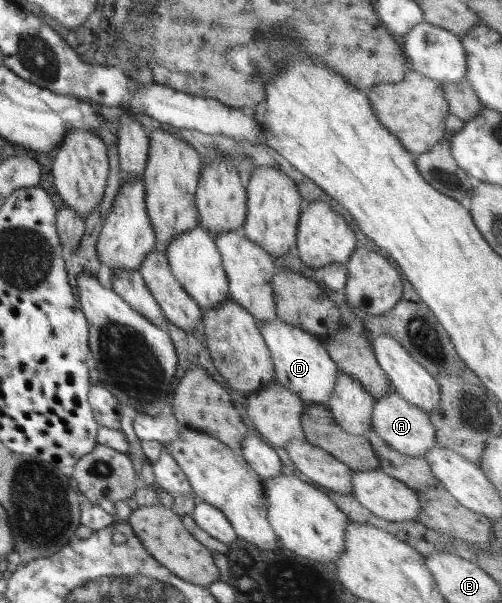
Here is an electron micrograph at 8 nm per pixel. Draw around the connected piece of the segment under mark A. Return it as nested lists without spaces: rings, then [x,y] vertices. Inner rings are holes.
[[[394,389],[385,397],[375,400],[372,413],[372,430],[385,443],[405,455],[422,456],[436,443],[436,431],[430,415],[420,407],[405,401]]]

